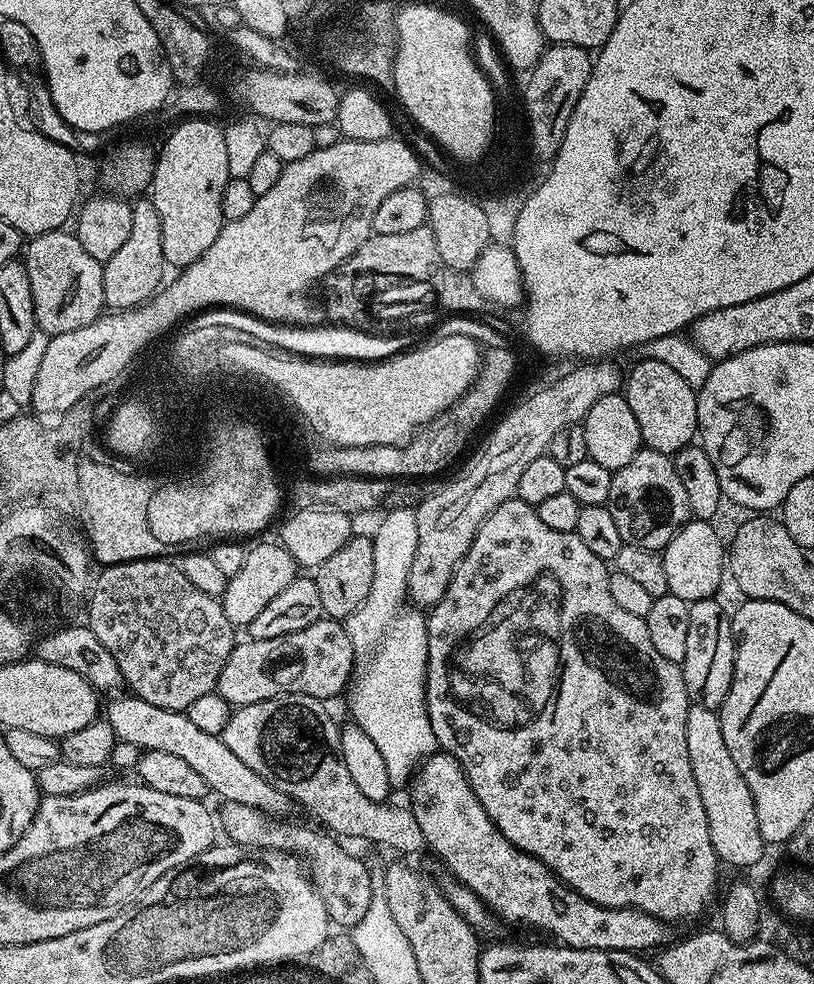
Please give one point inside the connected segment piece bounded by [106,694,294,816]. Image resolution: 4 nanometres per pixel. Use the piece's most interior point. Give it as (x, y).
(151, 728)

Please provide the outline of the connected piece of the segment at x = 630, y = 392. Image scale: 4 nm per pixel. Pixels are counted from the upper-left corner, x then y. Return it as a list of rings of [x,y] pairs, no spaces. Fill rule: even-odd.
[[[641,358],[626,372],[622,392],[628,398],[630,410],[634,410],[643,447],[675,457],[676,453],[697,439],[700,426],[697,389],[691,388],[686,378],[682,378],[682,374],[677,374],[671,366],[666,366],[666,362]]]

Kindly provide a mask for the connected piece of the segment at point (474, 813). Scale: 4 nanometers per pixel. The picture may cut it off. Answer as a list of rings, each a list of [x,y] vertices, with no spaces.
[[[437,750],[416,769],[411,781],[410,789],[412,788],[412,802],[410,802],[410,809],[415,818],[418,818],[419,829],[422,830],[426,845],[429,849],[433,848],[436,851],[436,856],[453,872],[455,879],[459,883],[464,884],[470,890],[474,890],[474,894],[478,894],[478,898],[484,903],[485,908],[496,912],[508,924],[529,924],[532,928],[541,928],[544,932],[549,932],[553,941],[559,942],[566,948],[601,948],[602,950],[618,950],[619,952],[635,952],[637,954],[647,953],[647,948],[651,950],[659,949],[661,946],[667,945],[673,939],[672,932],[667,923],[658,918],[654,918],[645,912],[639,912],[636,908],[603,908],[594,902],[590,902],[586,898],[582,898],[582,894],[578,894],[575,890],[568,887],[563,880],[556,877],[555,872],[546,867],[541,860],[534,858],[530,854],[526,854],[522,850],[518,850],[518,846],[514,846],[509,840],[504,837],[502,830],[498,830],[498,826],[494,826],[494,822],[490,818],[490,814],[486,814],[486,810],[482,810],[482,802],[474,794],[474,790],[468,781],[468,775],[464,773],[464,768],[460,765],[450,753]]]

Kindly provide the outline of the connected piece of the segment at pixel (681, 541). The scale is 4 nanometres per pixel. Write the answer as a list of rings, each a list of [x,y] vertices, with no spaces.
[[[689,519],[662,550],[666,586],[671,595],[689,602],[711,600],[717,595],[720,583],[726,580],[726,544],[725,541],[720,541],[719,534],[712,527],[709,521]]]

